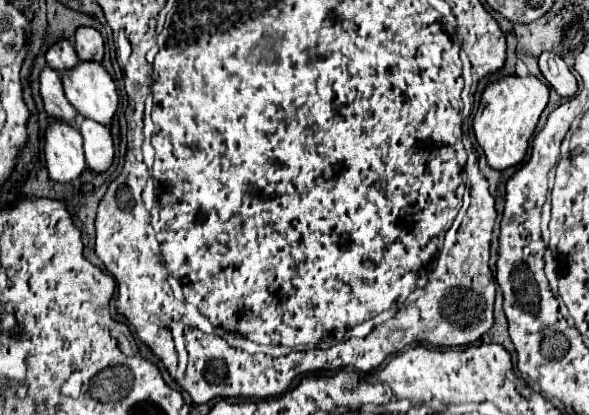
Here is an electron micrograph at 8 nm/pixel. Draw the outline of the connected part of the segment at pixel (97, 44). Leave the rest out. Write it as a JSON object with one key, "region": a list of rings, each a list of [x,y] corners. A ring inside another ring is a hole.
{"region":[[[80,27],[74,35],[74,49],[80,61],[96,61],[104,59],[104,41],[102,35],[92,27]]]}

